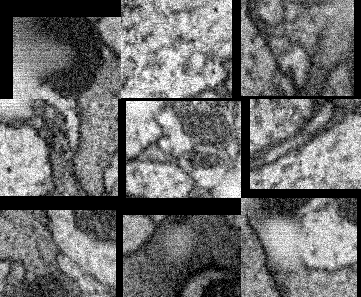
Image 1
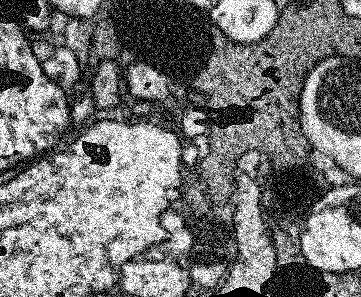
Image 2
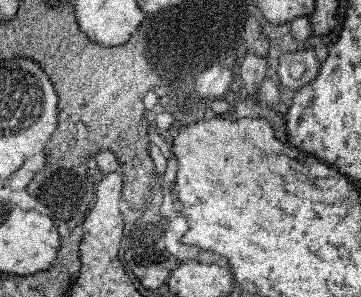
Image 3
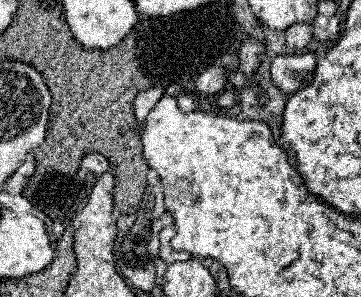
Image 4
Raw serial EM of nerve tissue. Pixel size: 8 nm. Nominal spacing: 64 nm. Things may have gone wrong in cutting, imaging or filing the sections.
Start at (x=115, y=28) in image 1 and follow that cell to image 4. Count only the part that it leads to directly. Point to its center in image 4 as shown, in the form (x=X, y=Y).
(x=98, y=21)

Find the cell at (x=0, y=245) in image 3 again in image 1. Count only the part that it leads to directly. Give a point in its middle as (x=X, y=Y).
(x=337, y=229)

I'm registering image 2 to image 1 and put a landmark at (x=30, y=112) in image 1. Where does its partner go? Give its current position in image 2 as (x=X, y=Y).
(x=153, y=114)

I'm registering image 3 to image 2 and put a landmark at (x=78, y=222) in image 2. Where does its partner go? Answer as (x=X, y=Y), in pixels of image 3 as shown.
(x=282, y=222)

